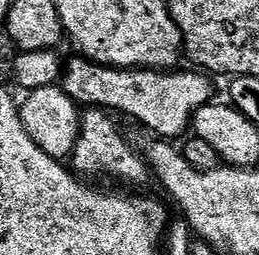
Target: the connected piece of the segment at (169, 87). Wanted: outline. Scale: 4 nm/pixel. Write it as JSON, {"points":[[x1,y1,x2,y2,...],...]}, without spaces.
{"points":[[77,56,78,58,74,58,71,60,70,63,66,62,65,65,61,67,61,77,60,77,60,85,62,91,68,95,74,103,76,103,79,107,82,108,101,108,107,112,115,112,114,110,119,110,122,114,127,114,130,118,135,118,136,121,139,122,142,126,147,126,150,130,155,130,157,137,162,140,178,140,174,138,178,138,181,136,185,130,189,131,191,129,193,120,194,120,194,113,201,106,209,106,211,105,212,98,210,98,210,82,211,79,207,77,205,73,202,72,194,72,198,74,174,74,178,72,163,72,160,70,148,70,145,68,139,68,137,70,120,70,117,66,102,66,99,62,92,62,89,58,85,56]]}

